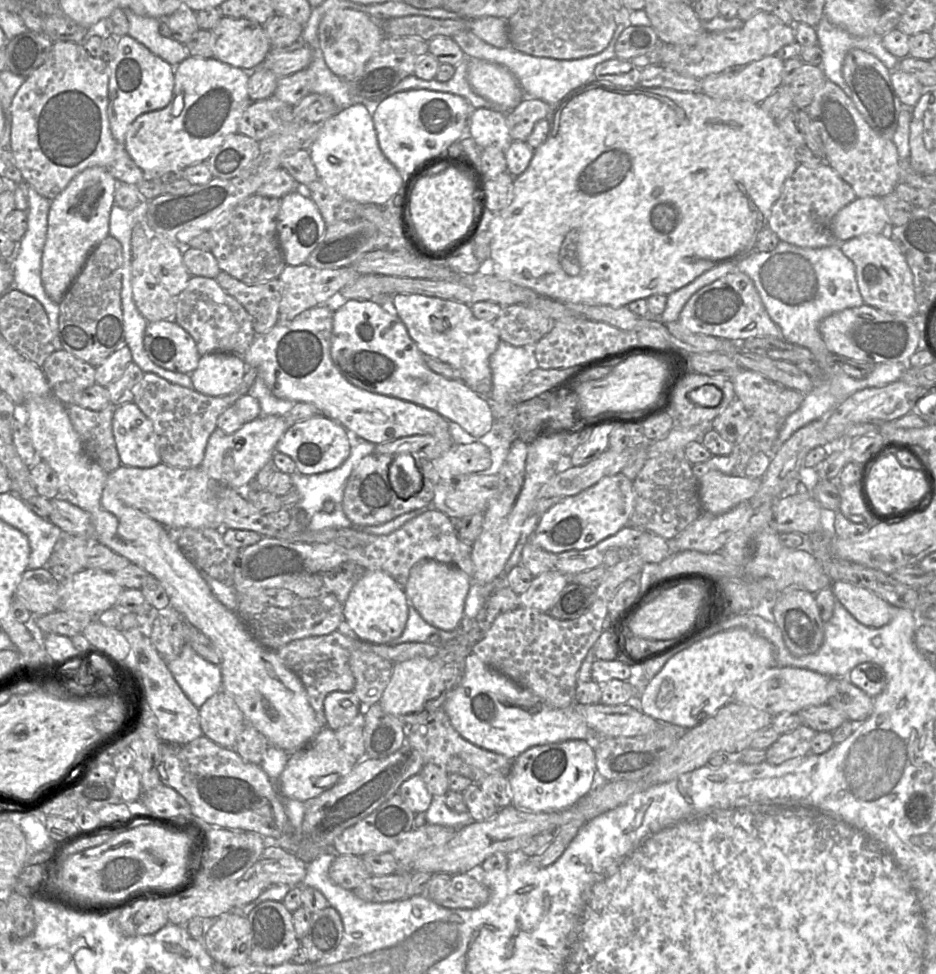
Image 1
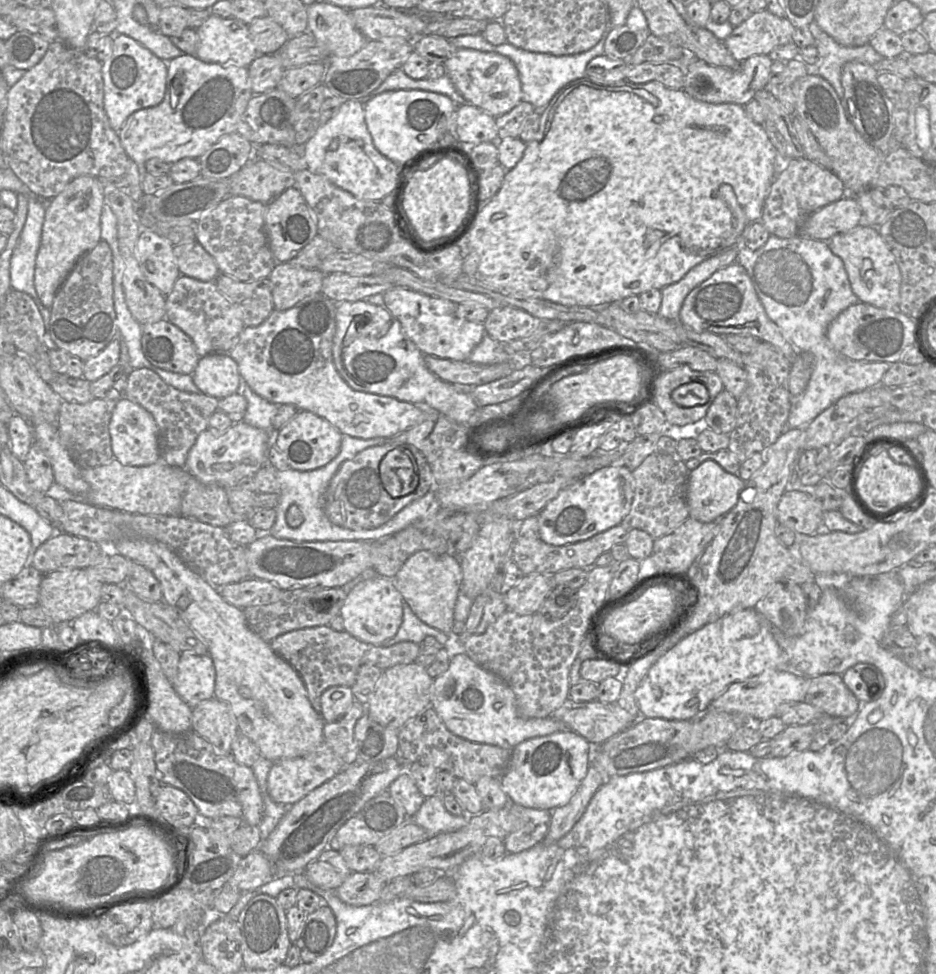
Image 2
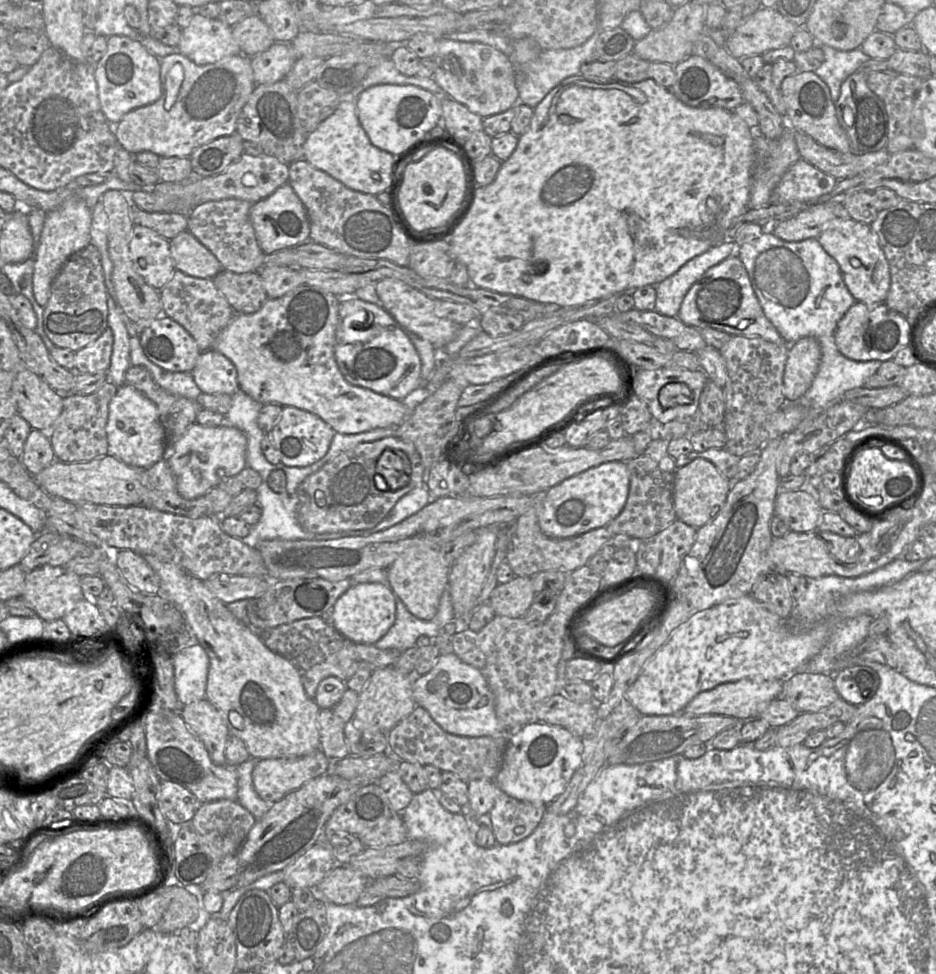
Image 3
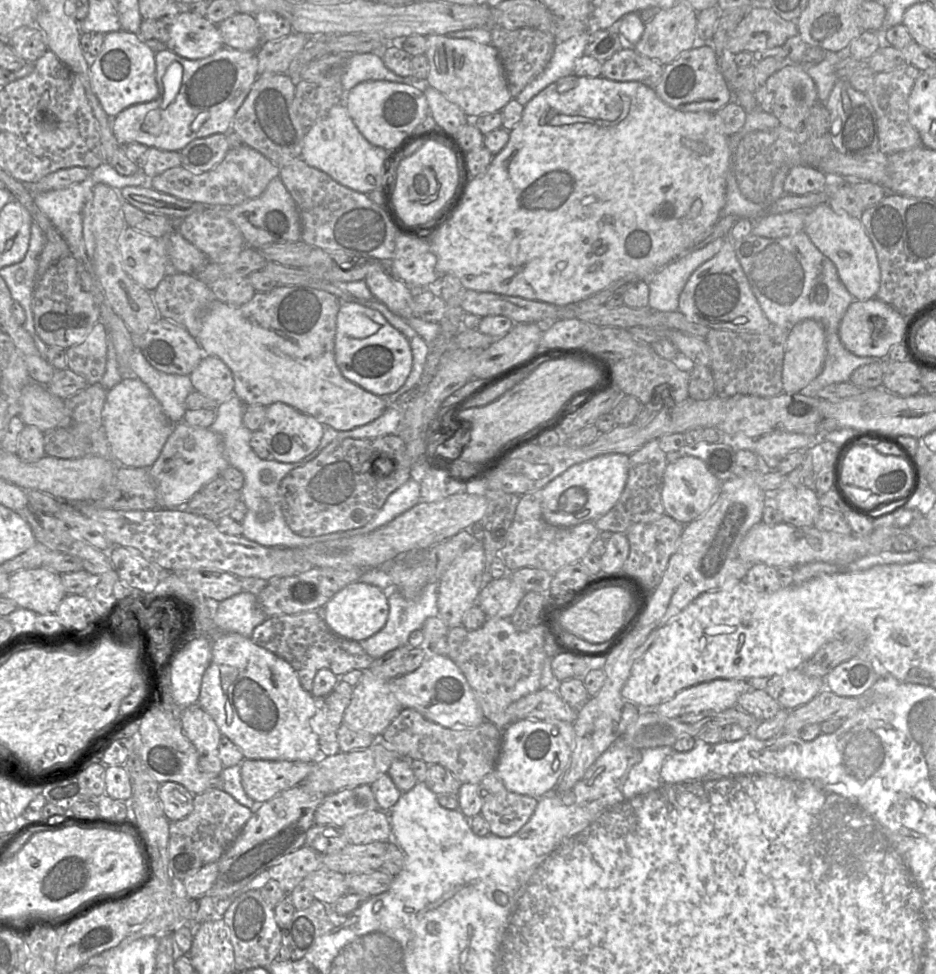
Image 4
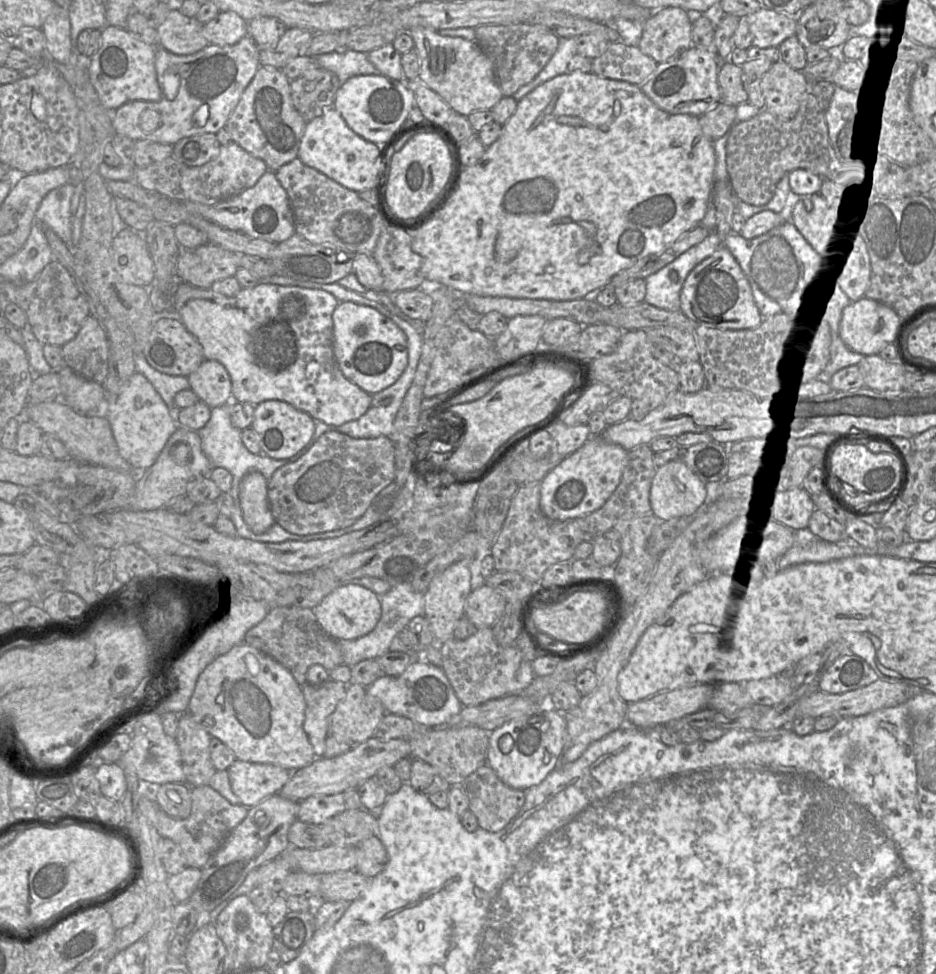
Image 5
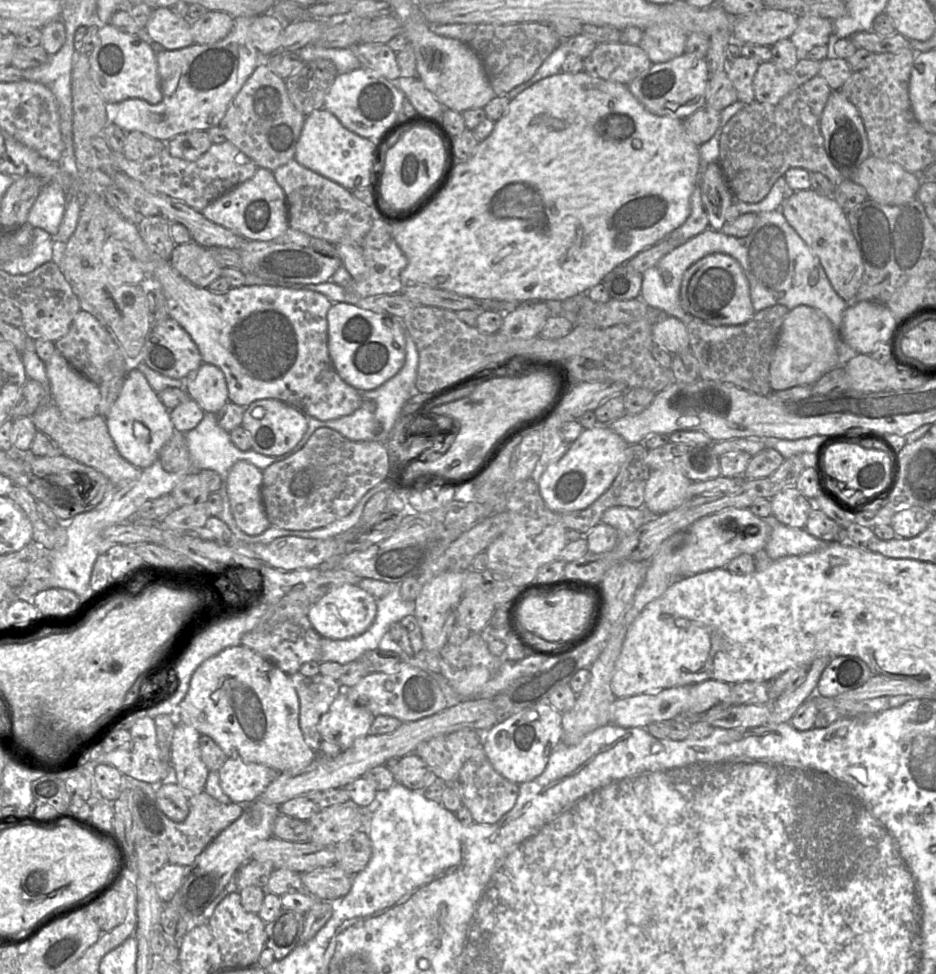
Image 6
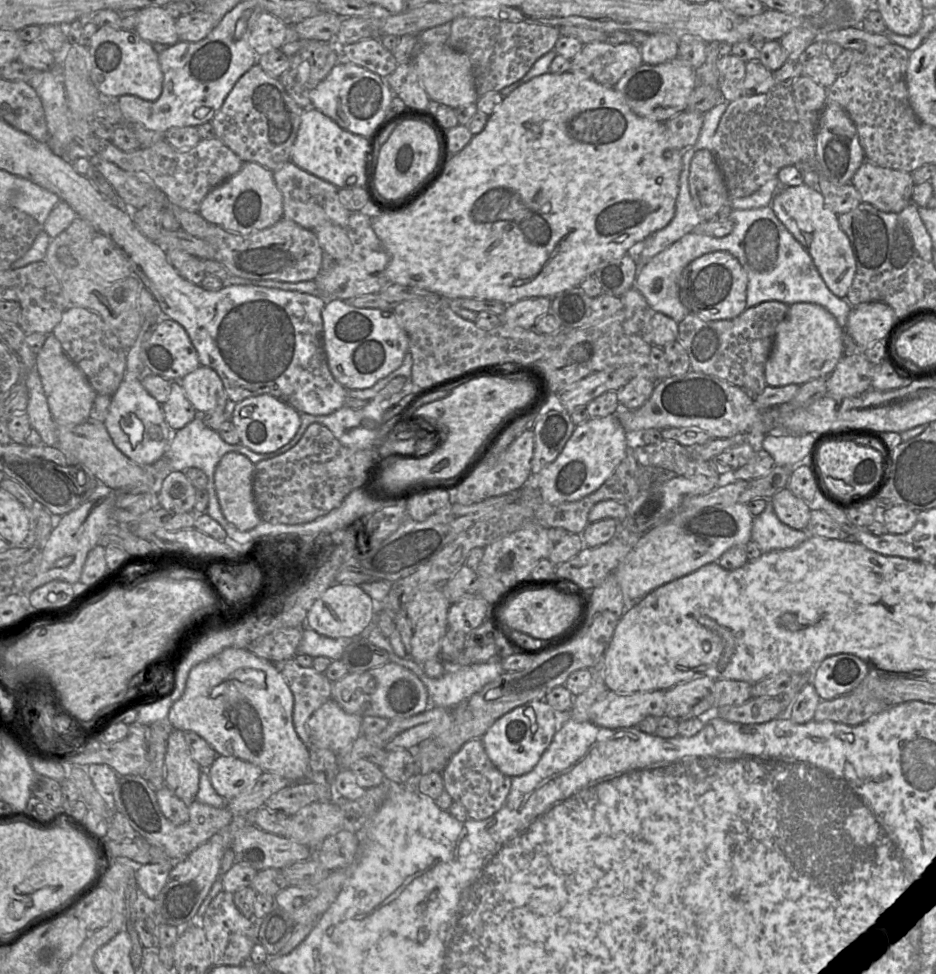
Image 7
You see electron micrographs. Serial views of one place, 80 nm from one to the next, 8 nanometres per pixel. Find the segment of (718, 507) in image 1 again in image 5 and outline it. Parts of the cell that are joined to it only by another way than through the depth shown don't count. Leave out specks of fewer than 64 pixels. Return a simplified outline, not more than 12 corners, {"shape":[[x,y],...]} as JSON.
{"shape":[[682,461],[657,467],[653,514],[669,520],[708,502],[707,483]]}

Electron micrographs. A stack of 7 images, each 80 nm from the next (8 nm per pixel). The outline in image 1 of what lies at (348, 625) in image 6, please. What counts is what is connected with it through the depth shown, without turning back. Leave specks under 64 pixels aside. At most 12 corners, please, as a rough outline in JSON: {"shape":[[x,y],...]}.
{"shape":[[365,570],[343,604],[356,636],[398,638],[408,619],[404,588]]}

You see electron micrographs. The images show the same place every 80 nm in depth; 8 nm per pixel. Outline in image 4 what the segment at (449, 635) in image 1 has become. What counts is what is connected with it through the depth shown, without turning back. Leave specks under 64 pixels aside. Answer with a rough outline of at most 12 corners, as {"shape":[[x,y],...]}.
{"shape":[[438,583],[415,599],[384,590],[384,627],[359,642],[374,659],[405,646],[425,620],[438,616]]}

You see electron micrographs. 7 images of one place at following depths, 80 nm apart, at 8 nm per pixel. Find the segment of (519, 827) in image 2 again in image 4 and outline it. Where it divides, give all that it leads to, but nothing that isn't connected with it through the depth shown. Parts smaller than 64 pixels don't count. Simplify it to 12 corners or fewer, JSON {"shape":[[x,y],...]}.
{"shape":[[496,771],[479,783],[492,835],[517,833],[536,798],[506,789]]}

